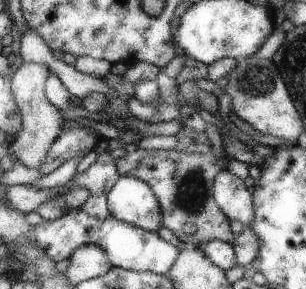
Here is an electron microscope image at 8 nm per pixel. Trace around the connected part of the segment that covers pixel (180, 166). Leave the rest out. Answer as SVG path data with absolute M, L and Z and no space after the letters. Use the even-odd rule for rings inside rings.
M221 147L205 154L185 153L176 148L134 149L116 160L120 176L134 177L148 183L161 205L162 223L184 244L200 245L206 241L222 241L233 244L236 235L232 233L230 221L222 212L214 196L212 187L220 171L228 171L232 157Z

